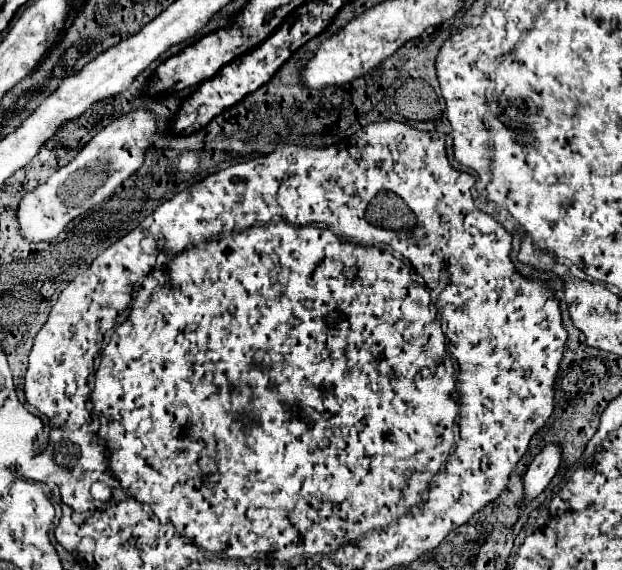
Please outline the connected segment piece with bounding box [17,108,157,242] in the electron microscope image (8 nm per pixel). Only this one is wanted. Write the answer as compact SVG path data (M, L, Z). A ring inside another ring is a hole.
M133 110L127 116L113 120L101 132L97 132L85 148L67 166L49 176L47 182L27 192L17 206L19 234L27 242L51 242L61 230L77 216L85 214L95 204L103 202L115 192L115 188L137 172L145 160L149 138L157 134L155 114L147 110Z

